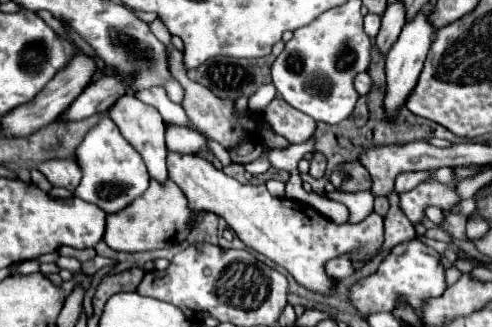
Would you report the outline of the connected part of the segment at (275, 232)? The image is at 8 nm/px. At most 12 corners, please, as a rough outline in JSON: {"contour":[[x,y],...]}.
{"contour":[[170,152],[194,214],[222,216],[248,248],[328,294],[324,262],[372,258],[376,212],[334,224],[310,204]]}

